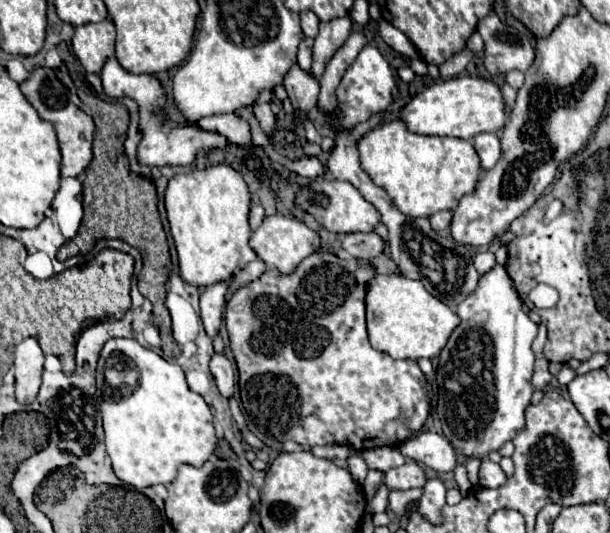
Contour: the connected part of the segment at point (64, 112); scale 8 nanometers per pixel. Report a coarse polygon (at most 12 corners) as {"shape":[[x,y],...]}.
{"shape":[[38,67],[20,85],[56,129],[62,177],[92,161],[94,121],[66,71]]}

